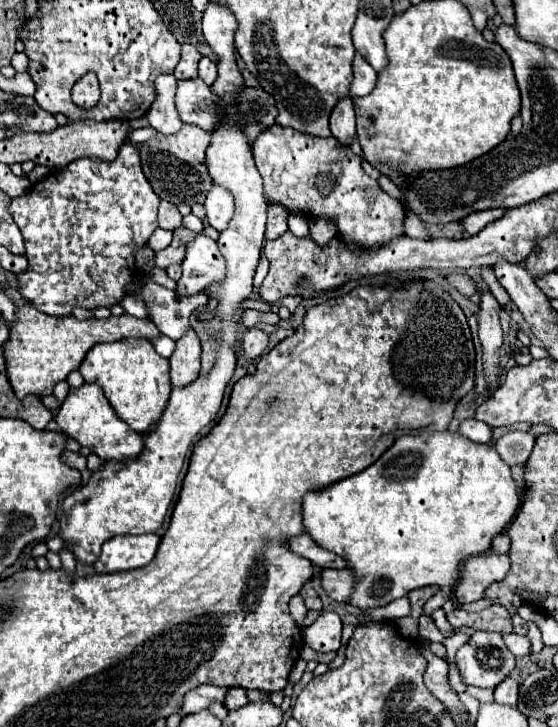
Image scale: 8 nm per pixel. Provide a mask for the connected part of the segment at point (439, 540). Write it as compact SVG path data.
M422 431L396 439L396 443L362 473L332 483L328 489L306 493L302 513L304 531L312 541L340 555L346 561L346 569L354 573L354 591L350 593L348 605L374 609L420 587L454 587L460 581L462 563L490 549L492 537L504 531L518 505L518 487L510 475L510 467L494 447L466 441L460 433Z

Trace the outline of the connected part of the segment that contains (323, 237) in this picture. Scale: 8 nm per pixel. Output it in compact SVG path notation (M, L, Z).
M314 217L314 219L310 219L308 225L310 225L310 237L316 243L326 243L328 239L332 239L338 233L334 221L330 221L326 217Z

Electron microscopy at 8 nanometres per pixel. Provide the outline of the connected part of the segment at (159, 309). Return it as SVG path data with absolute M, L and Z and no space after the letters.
M142 277L138 283L132 285L132 295L142 295L150 321L170 339L180 339L190 325L190 315L198 305L206 305L208 297L204 293L192 295L184 301L176 299L176 293L152 283L148 277Z

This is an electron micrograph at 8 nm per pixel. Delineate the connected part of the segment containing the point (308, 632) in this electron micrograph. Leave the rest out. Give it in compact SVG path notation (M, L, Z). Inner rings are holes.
M322 611L320 617L302 633L308 647L312 647L318 653L324 653L340 649L340 631L342 631L340 615L336 611Z

